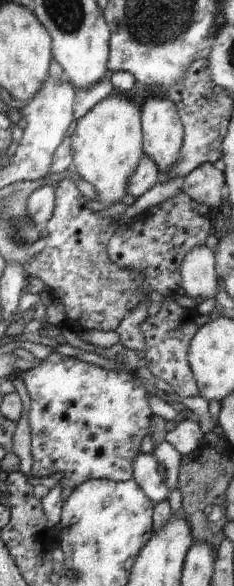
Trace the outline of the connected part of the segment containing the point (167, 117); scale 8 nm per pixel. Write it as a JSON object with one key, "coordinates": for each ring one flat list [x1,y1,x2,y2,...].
{"coordinates":[[154,94,146,98,141,110,144,154,156,163,159,172,168,170,180,158,184,136,178,109,165,96]]}

